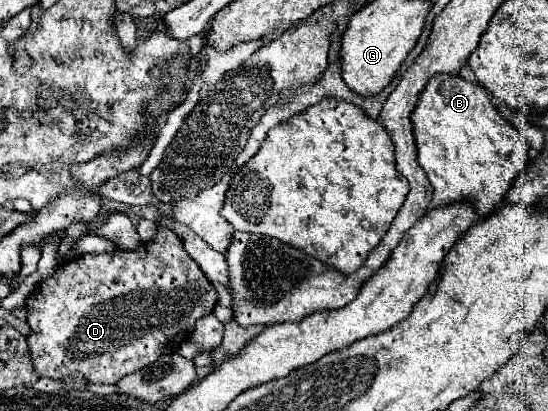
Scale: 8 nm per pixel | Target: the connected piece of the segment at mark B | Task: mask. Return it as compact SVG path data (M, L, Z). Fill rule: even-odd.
M434 75L412 115L418 163L426 171L434 197L430 207L470 201L480 217L488 217L506 197L514 177L526 167L530 145L490 103L490 93L462 77Z

